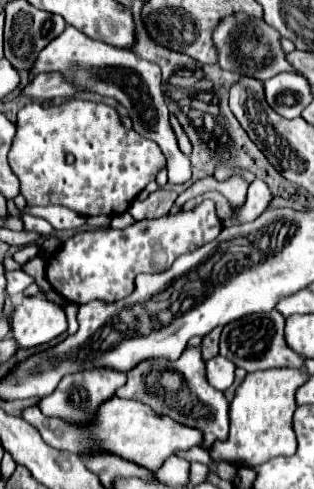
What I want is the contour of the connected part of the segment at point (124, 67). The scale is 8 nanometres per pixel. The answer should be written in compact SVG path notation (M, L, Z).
M67 26L61 36L51 40L37 56L37 60L31 66L33 74L39 72L61 72L67 74L67 78L75 78L79 86L87 86L87 92L95 92L101 96L113 96L119 104L123 104L129 110L129 116L133 120L133 130L141 136L153 140L159 144L167 158L167 172L169 172L169 184L183 184L191 178L191 166L189 158L181 154L175 134L169 124L169 110L165 106L163 90L161 90L161 70L157 64L147 62L125 48L115 48L99 40L91 40L81 30Z

